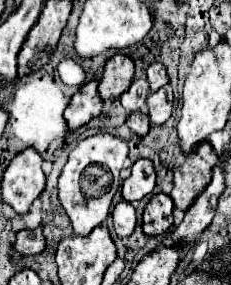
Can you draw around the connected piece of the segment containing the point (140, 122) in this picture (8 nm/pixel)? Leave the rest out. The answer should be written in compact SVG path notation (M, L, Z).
M135 111L135 113L131 113L129 117L127 117L127 125L129 125L129 129L133 131L133 133L137 133L137 135L147 135L147 131L149 131L149 117L145 115L145 113L141 113L141 111Z

